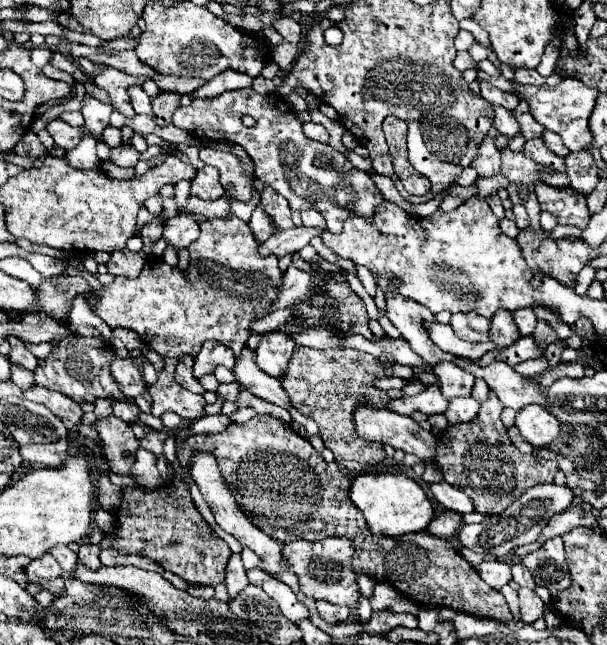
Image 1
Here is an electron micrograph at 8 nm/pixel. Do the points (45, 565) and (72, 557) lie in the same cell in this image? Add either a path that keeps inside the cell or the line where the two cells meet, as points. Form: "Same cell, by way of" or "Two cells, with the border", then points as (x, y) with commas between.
Two cells, with the border (50, 551), (56, 557), (56, 560), (58, 560), (58, 562), (60, 563), (60, 566), (63, 570), (63, 576)

